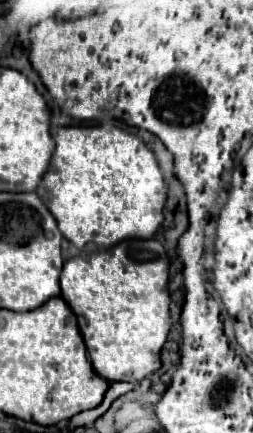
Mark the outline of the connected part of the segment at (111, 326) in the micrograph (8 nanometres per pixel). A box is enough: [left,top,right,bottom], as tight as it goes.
[60,238,170,382]

